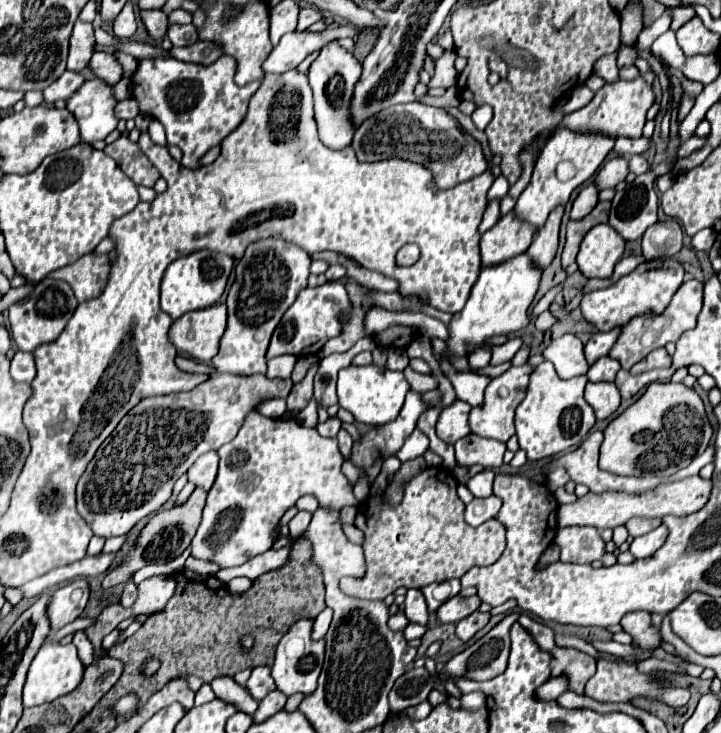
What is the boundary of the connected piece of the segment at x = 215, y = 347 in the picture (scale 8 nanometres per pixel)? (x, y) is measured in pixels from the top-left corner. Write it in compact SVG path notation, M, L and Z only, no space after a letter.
M215 303L209 309L199 309L179 317L169 331L171 343L179 353L201 363L211 363L219 351L221 335L227 327L225 303Z

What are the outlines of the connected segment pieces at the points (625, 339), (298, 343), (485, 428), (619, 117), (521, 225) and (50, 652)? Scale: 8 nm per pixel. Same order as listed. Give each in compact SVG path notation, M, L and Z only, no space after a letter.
M689 279L685 281L679 291L673 295L669 307L661 315L643 315L633 321L629 321L621 335L617 337L617 343L613 345L613 351L609 351L609 357L617 359L621 363L621 369L629 371L635 363L639 363L643 357L647 357L653 349L665 347L667 343L675 343L685 331L693 329L697 325L697 315L703 307L703 283Z
M327 281L325 285L319 285L315 289L305 287L301 295L297 295L297 303L293 303L285 311L281 323L277 325L269 343L267 359L277 355L295 355L295 357L317 355L331 337L337 337L341 333L343 319L339 319L339 315L341 311L349 311L349 309L351 309L351 303L343 283Z
M521 365L521 367L511 367L503 375L491 379L491 383L487 385L487 391L485 391L485 405L471 409L471 415L469 415L471 431L475 435L481 435L485 439L495 439L501 443L507 443L515 435L515 425L513 425L515 409L521 403L521 399L525 399L525 395L527 395L529 375L533 371L535 371L533 365Z
M631 79L631 81L615 81L615 83L605 83L593 97L593 101L571 113L565 115L559 127L569 127L573 131L601 131L611 137L641 137L643 125L647 121L647 111L655 103L655 93L651 85L645 83L645 79Z
M515 211L503 215L493 229L483 233L481 237L481 259L483 267L503 263L515 255L521 255L529 249L531 239L535 235L535 227L531 223L521 221Z
M57 641L45 643L29 667L25 689L23 689L23 707L43 705L43 703L49 703L53 699L61 697L61 695L67 695L69 691L73 691L81 683L83 671L85 671L85 667L79 661L77 649L73 643L69 643L69 645L61 645Z

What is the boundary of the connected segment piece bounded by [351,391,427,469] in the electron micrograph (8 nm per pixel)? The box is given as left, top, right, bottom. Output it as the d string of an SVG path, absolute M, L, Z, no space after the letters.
M409 391L407 401L395 421L389 421L381 427L371 429L353 445L351 461L357 467L369 469L375 463L375 459L381 455L381 451L383 451L383 457L395 455L395 451L403 445L405 437L417 427L417 419L421 413L425 413L425 409L427 405L421 401L421 395L415 391Z

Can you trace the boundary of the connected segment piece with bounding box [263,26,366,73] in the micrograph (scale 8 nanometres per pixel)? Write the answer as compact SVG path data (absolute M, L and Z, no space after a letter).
M339 26L335 29L327 29L323 33L287 33L281 37L281 41L273 47L271 55L263 63L265 73L285 73L289 69L295 69L309 53L321 49L331 39L353 38L360 36L366 31L365 28L357 26Z

